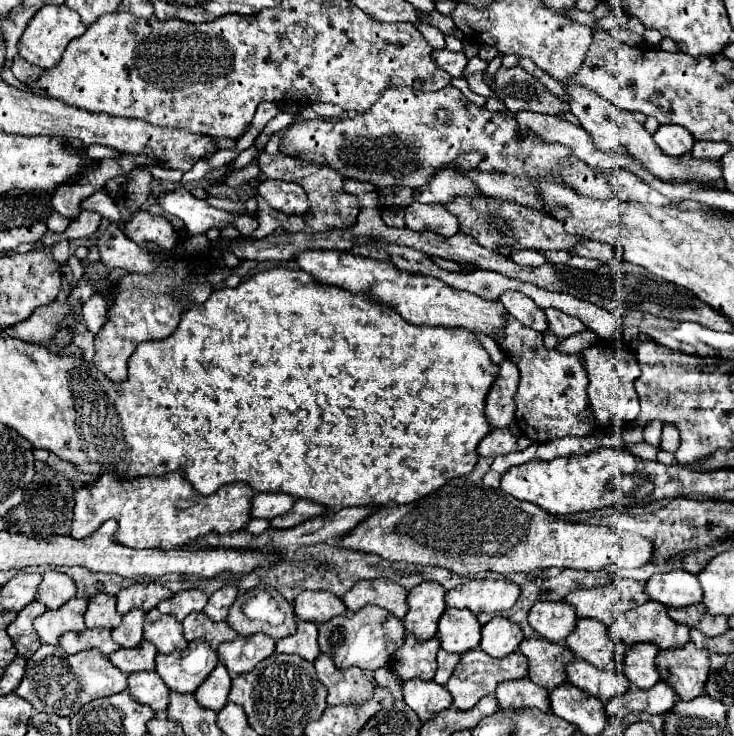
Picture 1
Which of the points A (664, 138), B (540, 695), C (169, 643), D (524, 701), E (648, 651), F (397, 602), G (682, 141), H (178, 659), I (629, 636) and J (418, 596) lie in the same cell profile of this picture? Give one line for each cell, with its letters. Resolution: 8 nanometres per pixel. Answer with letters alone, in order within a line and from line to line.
A G
B D
C
E
F
H
I
J

